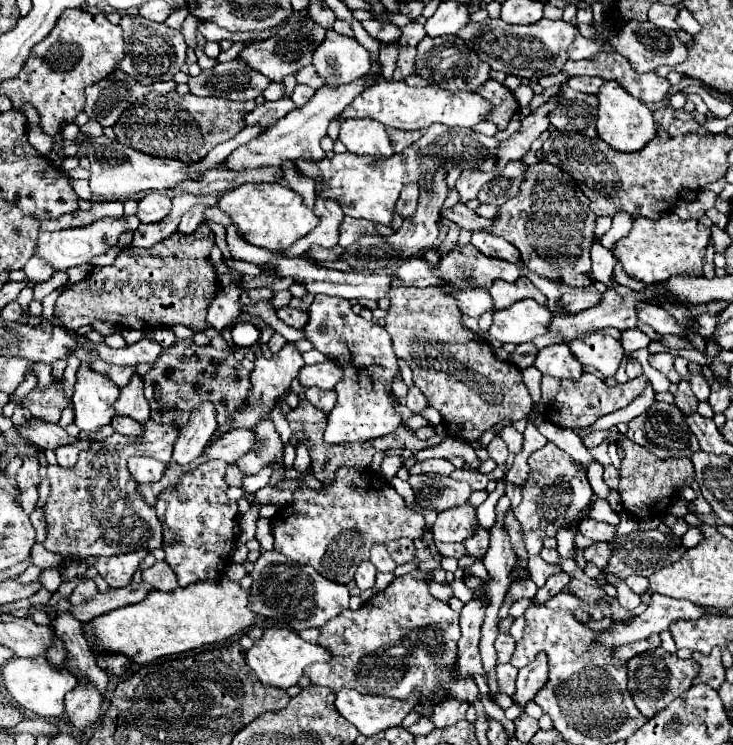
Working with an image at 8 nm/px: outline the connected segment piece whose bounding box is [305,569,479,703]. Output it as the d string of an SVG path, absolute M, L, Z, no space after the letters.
M413 569L411 573L397 577L385 591L375 593L357 611L345 609L341 615L337 615L337 619L325 623L325 627L321 627L317 643L329 649L331 661L305 667L305 675L311 679L311 683L323 685L335 693L347 687L367 695L385 695L395 699L407 699L407 695L415 689L421 691L423 697L429 697L437 685L443 685L451 693L451 697L473 703L479 693L475 681L471 677L457 679L453 673L457 661L457 641L461 637L459 613L453 611L445 601L439 601L429 593L427 579L431 579L431 573Z

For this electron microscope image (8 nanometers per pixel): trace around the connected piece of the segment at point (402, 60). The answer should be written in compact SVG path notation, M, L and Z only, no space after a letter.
M399 45L399 49L401 49L401 53L399 53L395 75L393 75L395 81L403 81L409 75L415 75L415 49L413 47L401 47L401 45Z

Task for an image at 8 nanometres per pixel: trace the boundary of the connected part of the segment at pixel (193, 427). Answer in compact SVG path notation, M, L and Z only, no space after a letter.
M201 403L201 407L197 407L191 413L187 425L179 431L179 439L175 441L171 463L177 465L193 463L193 459L199 457L205 445L209 443L215 427L217 427L215 407L211 403Z

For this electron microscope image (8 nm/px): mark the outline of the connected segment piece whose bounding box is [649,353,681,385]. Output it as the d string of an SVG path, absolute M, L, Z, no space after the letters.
M655 353L655 355L649 357L649 363L651 363L657 371L661 371L671 383L677 385L677 383L681 381L679 373L677 373L675 367L673 367L673 357L671 357L669 353Z

